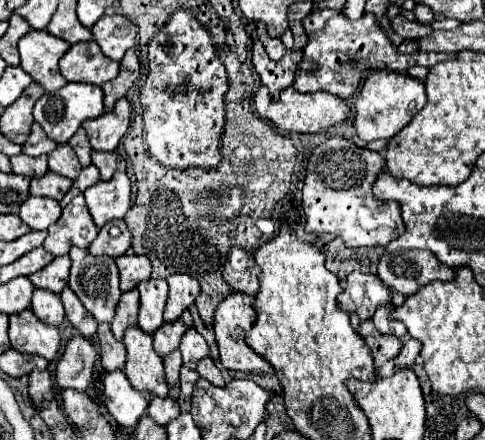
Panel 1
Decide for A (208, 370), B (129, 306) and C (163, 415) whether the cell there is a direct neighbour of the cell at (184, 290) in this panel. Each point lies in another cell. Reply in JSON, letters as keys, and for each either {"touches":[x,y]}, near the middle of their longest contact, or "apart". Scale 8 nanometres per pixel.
{"A":"apart","B":"apart","C":"apart"}

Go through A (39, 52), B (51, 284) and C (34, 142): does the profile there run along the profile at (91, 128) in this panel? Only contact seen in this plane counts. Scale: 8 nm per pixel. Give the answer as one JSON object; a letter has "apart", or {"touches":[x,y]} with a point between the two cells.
{"A":"apart","B":"apart","C":"apart"}

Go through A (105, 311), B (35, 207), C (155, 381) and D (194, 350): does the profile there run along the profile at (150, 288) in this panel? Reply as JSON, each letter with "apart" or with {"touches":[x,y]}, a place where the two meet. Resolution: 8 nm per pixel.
{"A":"apart","B":"apart","C":{"touches":[144,330]},"D":"apart"}

